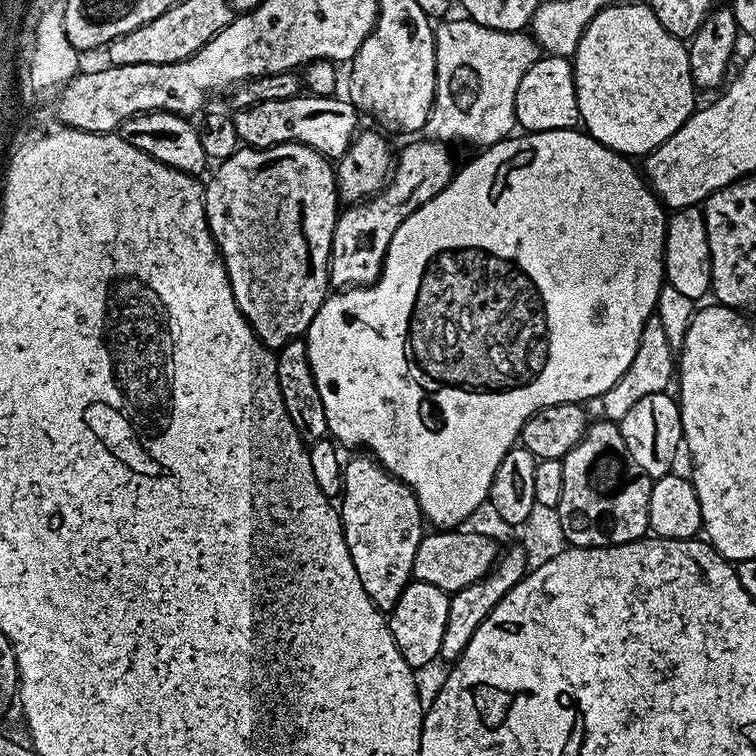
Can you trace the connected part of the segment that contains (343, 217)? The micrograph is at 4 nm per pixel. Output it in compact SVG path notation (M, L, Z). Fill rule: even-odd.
M427 138L416 139L420 140L406 145L401 152L399 149L390 179L383 190L367 200L349 203L345 207L348 209L345 212L343 209L337 215L332 249L330 250L330 262L328 263L328 282L333 289L366 288L375 284L380 277L380 272L384 269L384 259L398 226L402 226L402 222L406 222L406 218L410 218L410 214L414 214L423 204L430 202L452 181L454 167L452 168L451 154L444 149L447 147L443 143L433 142Z

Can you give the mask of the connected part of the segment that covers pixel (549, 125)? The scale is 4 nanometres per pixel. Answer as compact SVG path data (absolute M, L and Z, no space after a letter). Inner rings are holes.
M541 55L534 66L522 74L522 82L518 82L518 90L514 94L514 110L516 123L525 133L575 129L581 119L573 61L566 56Z

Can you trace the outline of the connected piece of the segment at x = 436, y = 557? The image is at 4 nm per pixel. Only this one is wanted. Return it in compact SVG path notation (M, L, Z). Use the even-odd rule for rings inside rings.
M432 530L420 540L418 554L414 554L414 566L412 567L412 575L415 579L430 582L430 586L438 586L443 592L451 594L474 582L483 580L487 576L488 571L494 567L498 560L495 542L480 532L460 531L464 530Z

